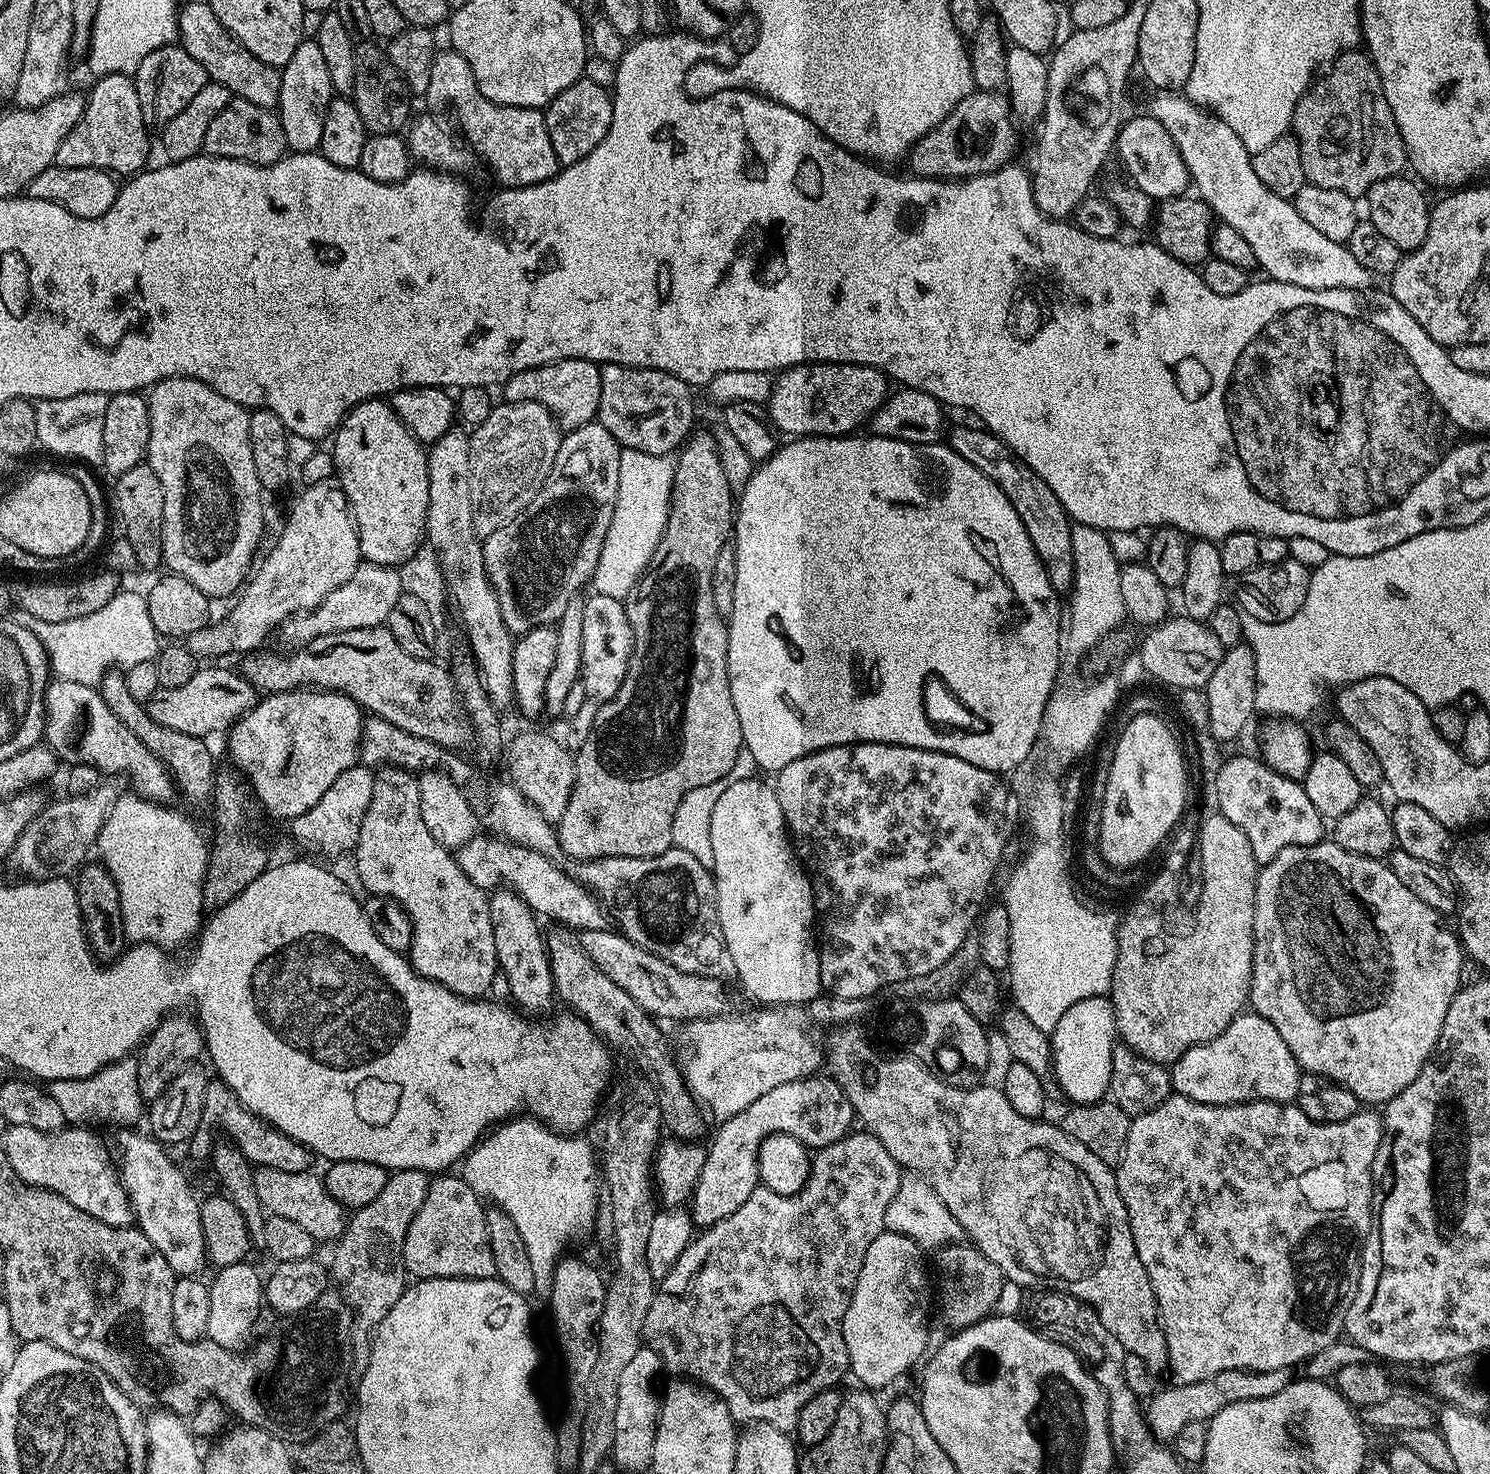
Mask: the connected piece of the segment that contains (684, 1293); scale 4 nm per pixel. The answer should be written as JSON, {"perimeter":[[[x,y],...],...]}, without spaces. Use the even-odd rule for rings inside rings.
{"perimeter":[[[856,1130],[844,1137],[843,1140],[834,1142],[830,1146],[819,1149],[811,1157],[812,1169],[808,1171],[808,1180],[793,1196],[774,1194],[774,1190],[757,1186],[754,1194],[734,1210],[728,1218],[722,1218],[722,1222],[714,1222],[709,1228],[703,1229],[682,1250],[678,1262],[672,1264],[672,1269],[666,1274],[666,1278],[655,1285],[650,1302],[650,1310],[646,1310],[644,1319],[643,1339],[647,1347],[653,1348],[660,1356],[660,1363],[665,1369],[672,1371],[676,1378],[695,1380],[697,1384],[712,1389],[717,1396],[726,1402],[733,1420],[744,1426],[753,1424],[769,1424],[780,1432],[795,1433],[798,1414],[814,1394],[818,1394],[827,1388],[836,1388],[844,1372],[849,1371],[848,1351],[842,1334],[842,1318],[846,1314],[846,1306],[852,1297],[854,1286],[858,1282],[858,1274],[862,1270],[862,1262],[866,1258],[866,1250],[878,1234],[885,1231],[884,1215],[886,1206],[894,1202],[894,1194],[898,1194],[898,1186],[902,1179],[902,1169],[894,1158],[890,1158],[890,1150],[878,1142],[871,1132]]]}

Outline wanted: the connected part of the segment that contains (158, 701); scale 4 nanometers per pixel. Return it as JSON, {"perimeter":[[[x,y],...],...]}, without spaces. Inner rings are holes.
{"perimeter":[[[218,666],[197,667],[194,678],[177,688],[160,688],[146,705],[150,718],[158,722],[158,726],[166,726],[170,730],[178,730],[182,734],[211,737],[211,732],[223,733],[246,715],[256,704],[258,693],[251,683],[237,671]]]}

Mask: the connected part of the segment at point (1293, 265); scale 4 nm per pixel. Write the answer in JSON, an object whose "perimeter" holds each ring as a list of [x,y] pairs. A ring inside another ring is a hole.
{"perimeter":[[[1157,91],[1156,97],[1152,100],[1150,114],[1167,130],[1178,154],[1184,163],[1184,169],[1188,172],[1191,187],[1196,188],[1195,195],[1207,204],[1213,217],[1221,224],[1234,226],[1242,238],[1246,238],[1246,243],[1254,250],[1259,271],[1269,280],[1277,280],[1290,286],[1302,286],[1306,290],[1334,290],[1335,288],[1353,288],[1359,292],[1371,289],[1374,283],[1372,273],[1366,270],[1366,266],[1358,263],[1358,258],[1350,254],[1347,243],[1339,244],[1326,234],[1314,230],[1302,214],[1298,214],[1295,203],[1292,200],[1284,200],[1274,190],[1262,186],[1262,181],[1258,174],[1254,174],[1252,165],[1252,153],[1242,146],[1242,140],[1226,122],[1222,122],[1211,112],[1197,107],[1187,95],[1176,92]]]}

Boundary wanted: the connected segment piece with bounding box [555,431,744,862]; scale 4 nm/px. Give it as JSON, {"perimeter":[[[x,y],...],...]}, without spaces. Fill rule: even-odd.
{"perimeter":[[[698,432],[679,449],[675,457],[676,469],[664,533],[654,550],[654,558],[650,558],[642,578],[636,583],[628,599],[624,601],[626,618],[630,618],[630,630],[632,631],[632,653],[626,670],[626,678],[622,678],[622,686],[618,686],[618,694],[614,694],[614,698],[603,701],[597,707],[592,732],[586,738],[586,742],[582,742],[582,746],[574,756],[576,781],[572,787],[570,802],[566,806],[566,814],[562,814],[562,818],[555,825],[555,830],[556,837],[560,840],[561,853],[565,857],[573,856],[571,859],[576,862],[598,860],[607,856],[650,858],[665,852],[667,848],[672,847],[674,814],[678,810],[678,802],[682,802],[682,798],[690,790],[698,790],[698,786],[710,786],[710,782],[718,782],[718,778],[730,774],[730,766],[734,766],[734,758],[738,758],[738,754],[744,748],[742,726],[738,726],[738,710],[734,710],[734,698],[730,698],[728,625],[725,617],[714,606],[714,590],[712,589],[714,562],[718,562],[718,554],[722,546],[729,543],[734,532],[734,493],[726,478],[726,470],[720,461],[720,449],[716,446],[715,435],[707,436],[704,432]]]}

